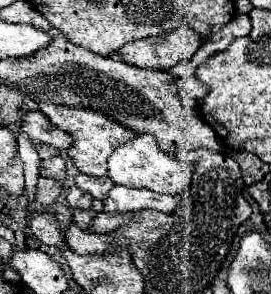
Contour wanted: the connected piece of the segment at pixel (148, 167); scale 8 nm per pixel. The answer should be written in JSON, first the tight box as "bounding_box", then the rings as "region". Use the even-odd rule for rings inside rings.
{"bounding_box":[107,135,193,193],"region":[[[139,135],[133,141],[127,141],[125,145],[121,145],[109,157],[107,175],[117,185],[127,185],[127,181],[129,181],[129,187],[147,187],[157,193],[183,193],[191,185],[191,173],[193,173],[191,165],[179,161],[177,157],[173,157],[169,153],[163,153],[151,135]]]}

